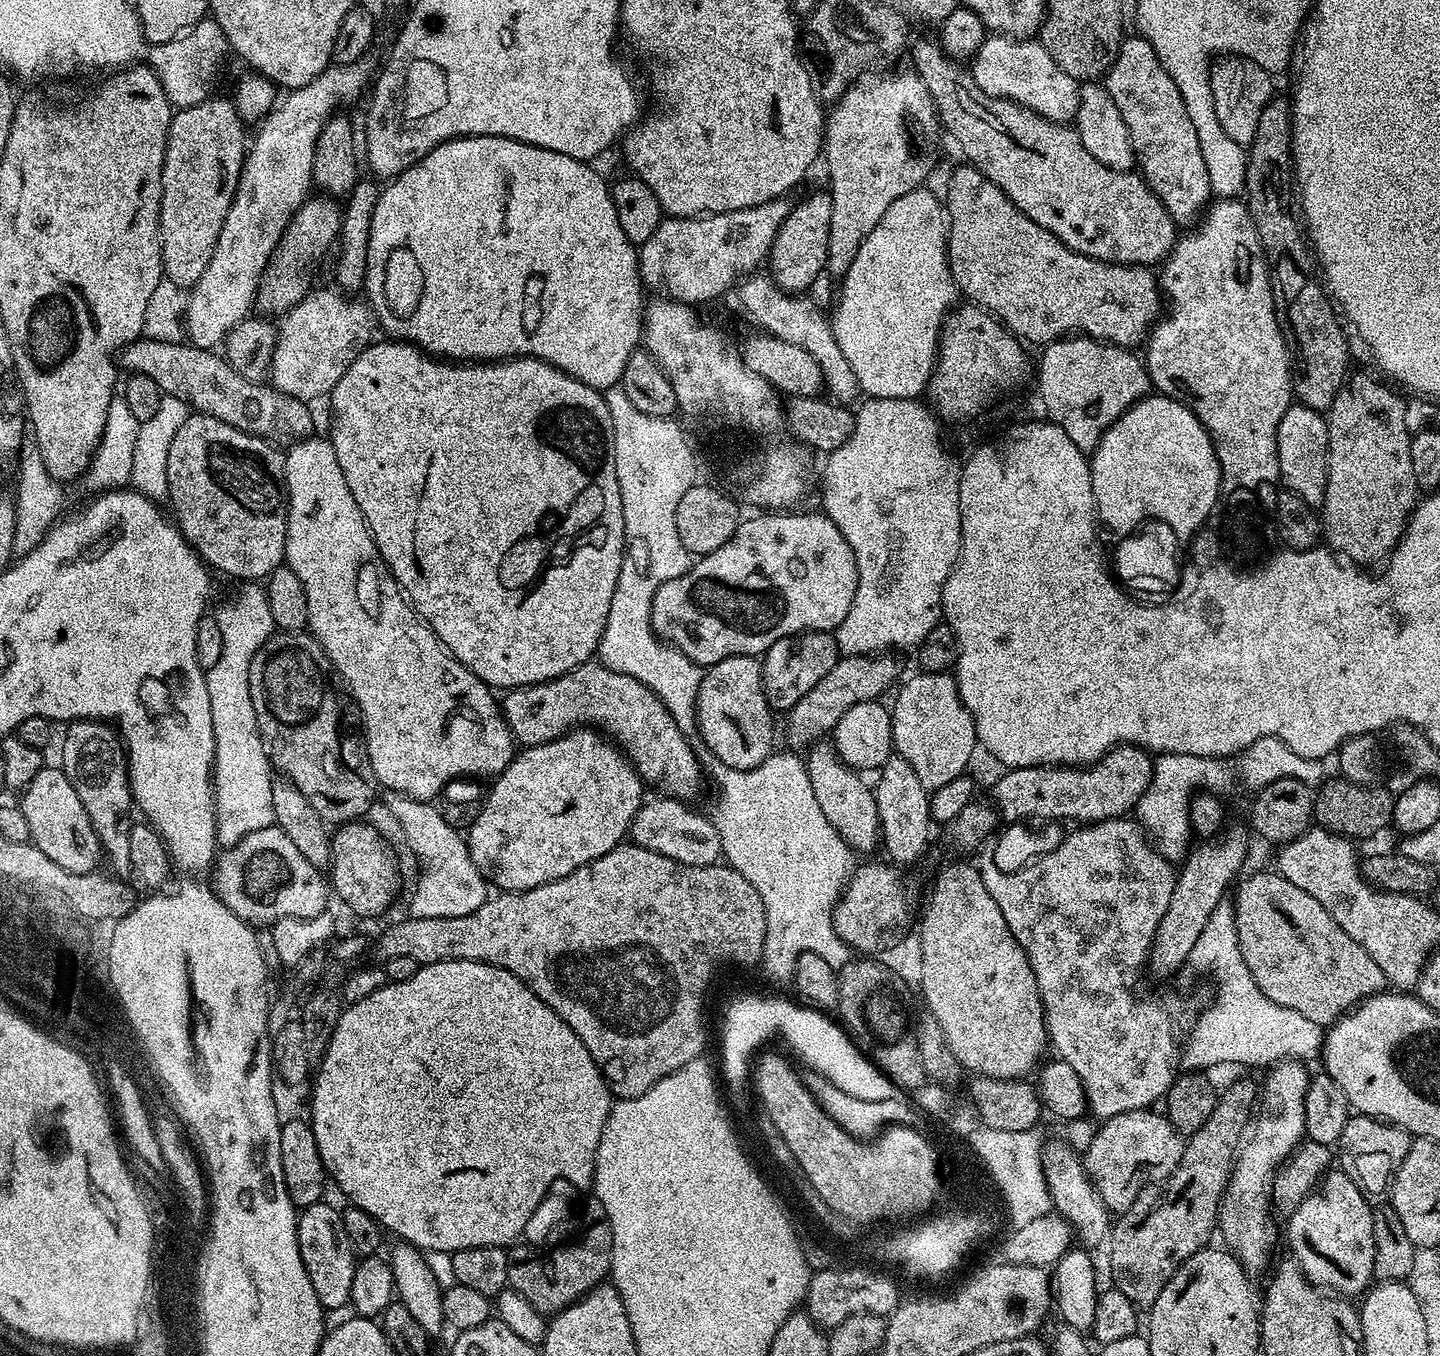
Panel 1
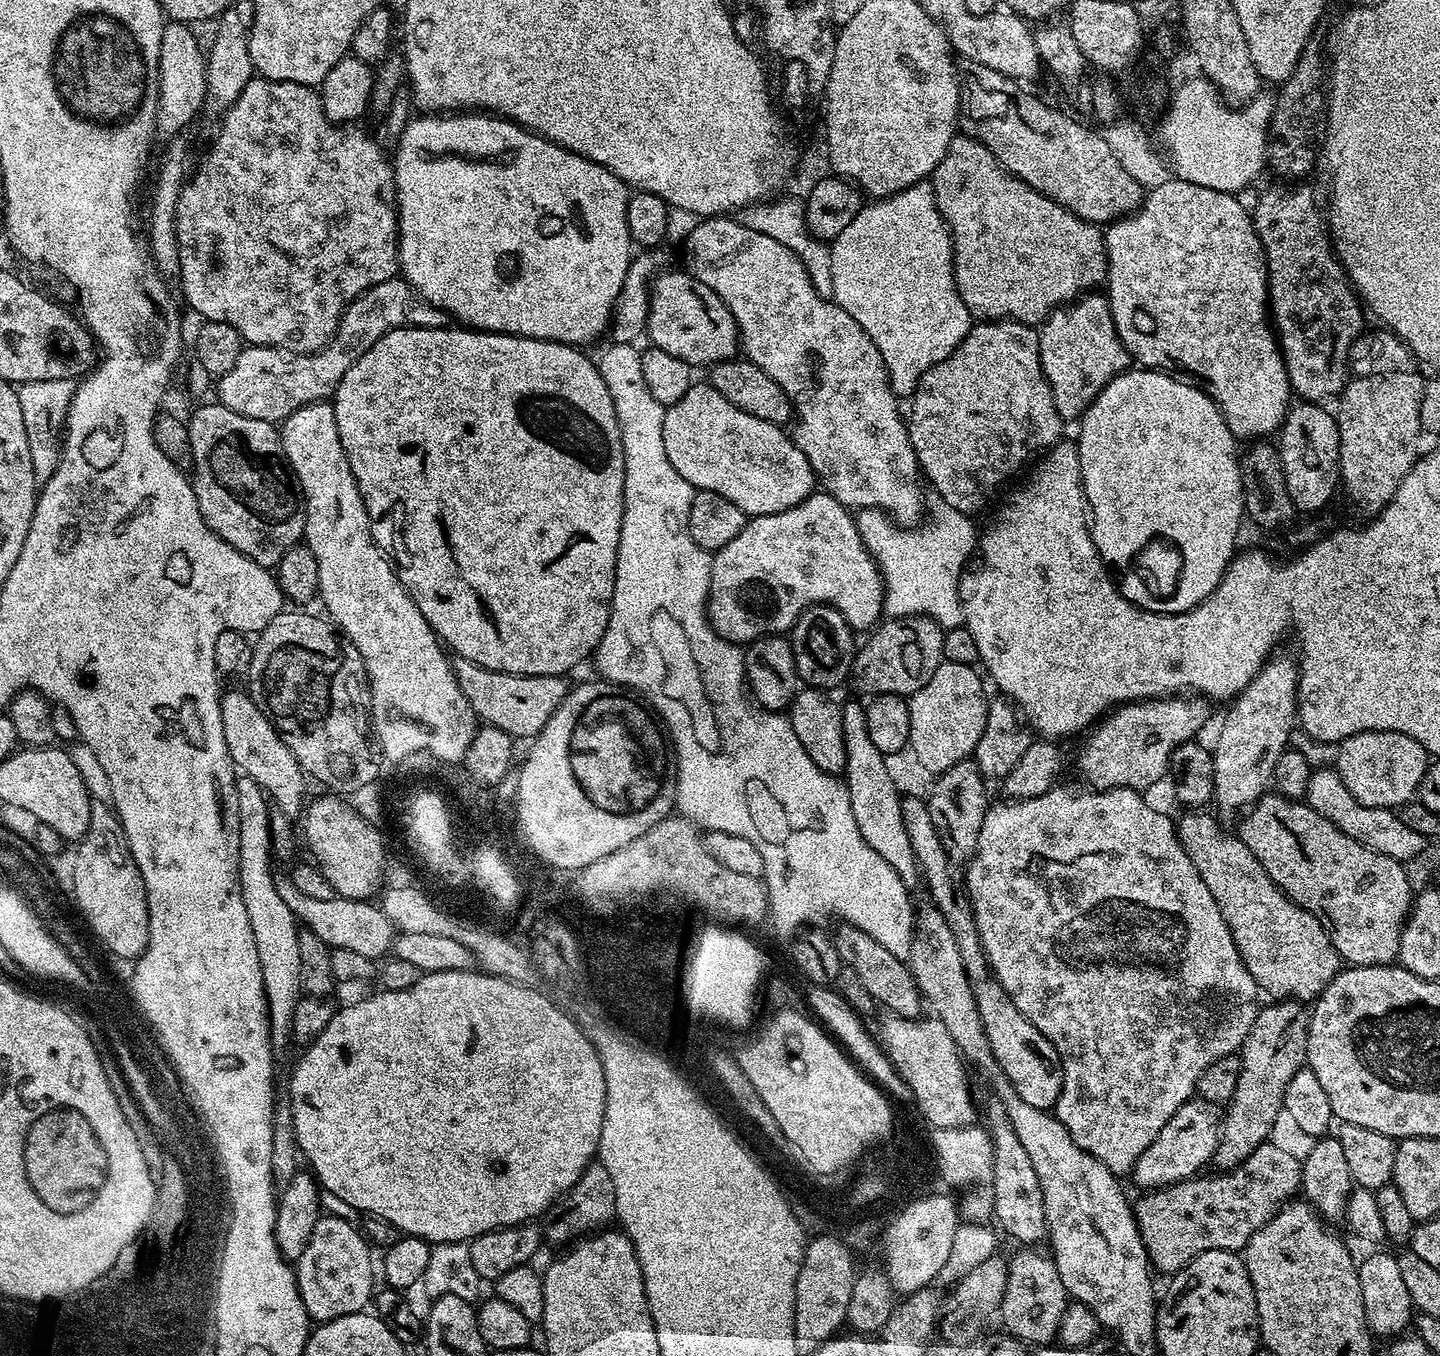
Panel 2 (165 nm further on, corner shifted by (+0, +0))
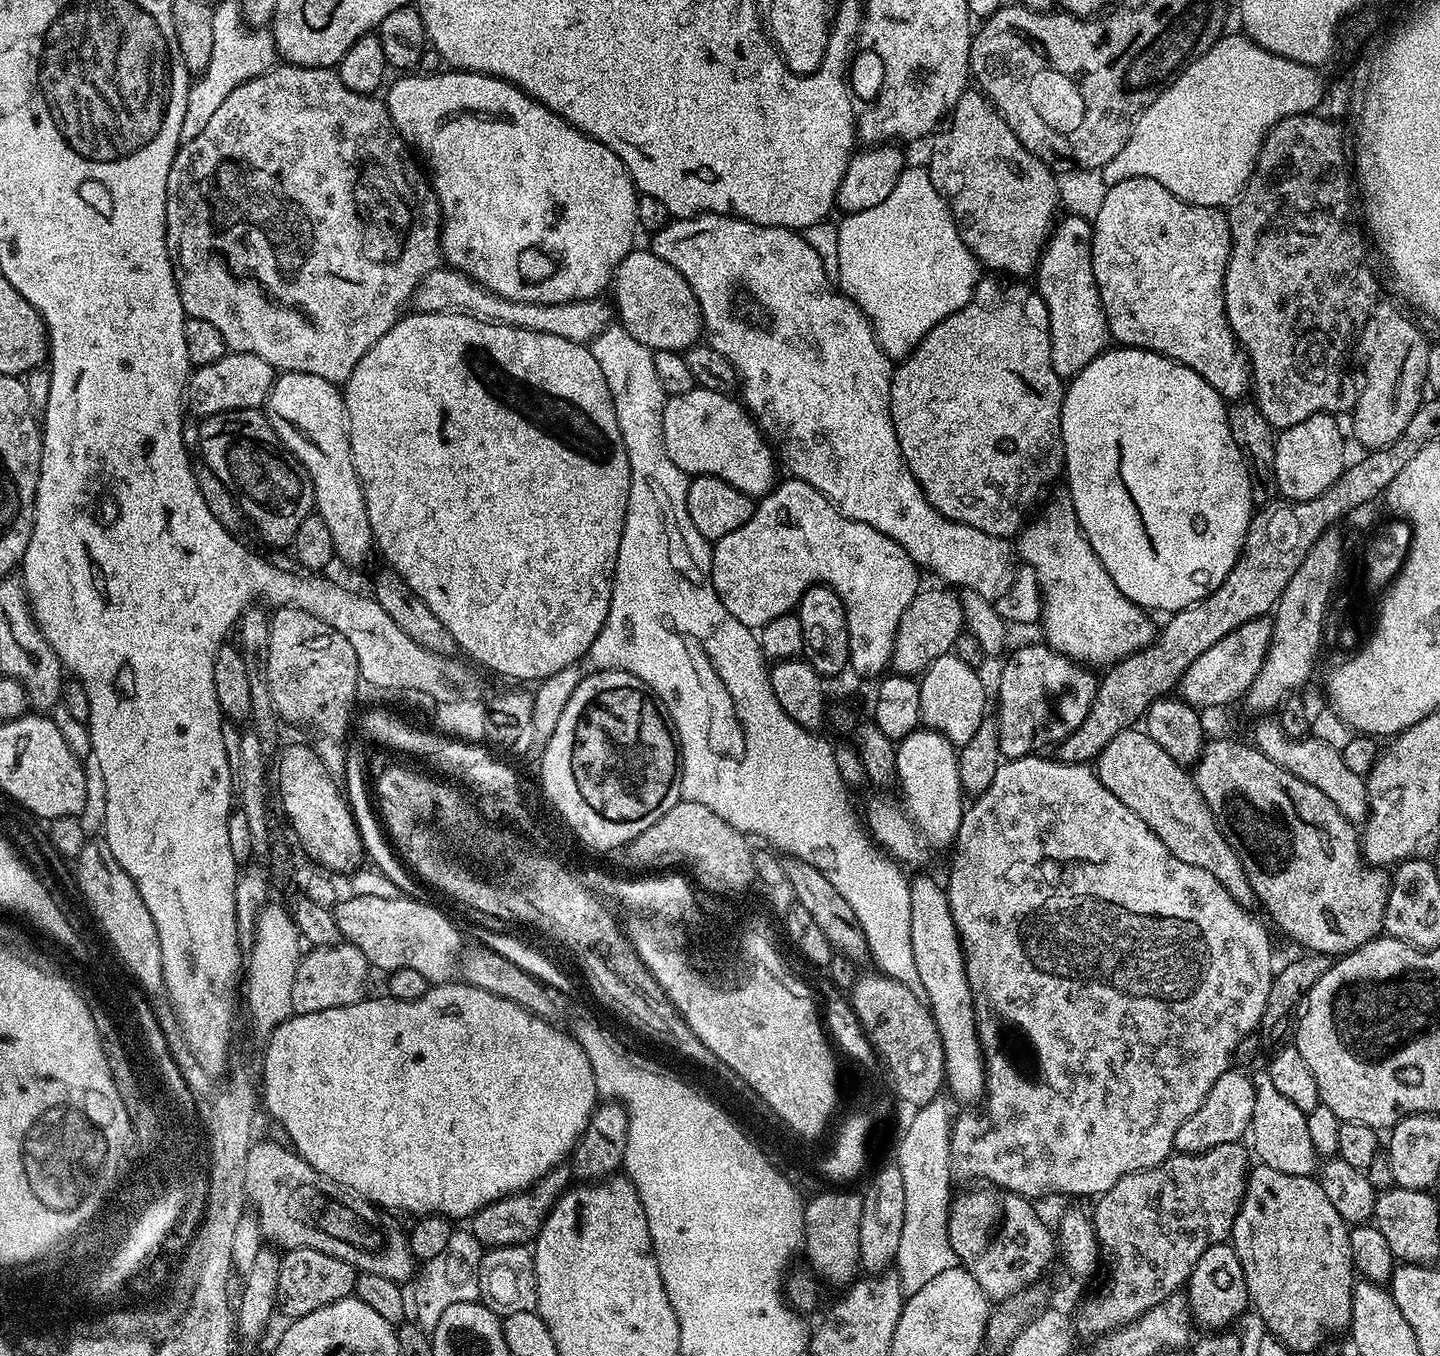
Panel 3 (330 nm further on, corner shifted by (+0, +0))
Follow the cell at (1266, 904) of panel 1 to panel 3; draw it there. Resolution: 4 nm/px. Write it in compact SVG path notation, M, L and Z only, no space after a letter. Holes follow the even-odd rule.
M1136 726L1124 729L1100 751L1094 764L1096 775L1106 786L1106 790L1114 794L1114 798L1121 800L1129 810L1138 814L1138 818L1142 818L1146 826L1150 826L1150 830L1154 830L1154 834L1171 850L1174 858L1190 866L1198 866L1206 870L1206 874L1214 874L1214 878L1218 878L1218 882L1230 894L1230 898L1234 898L1234 902L1238 902L1243 908L1251 909L1257 903L1257 899L1246 878L1246 870L1242 870L1238 854L1234 854L1234 850L1216 825L1216 819L1206 806L1202 794L1196 789L1195 779L1189 773L1187 776L1184 773L1187 772L1185 765L1174 762L1174 758L1170 758L1170 754L1166 754L1166 750L1162 750L1162 746L1158 746L1158 742L1154 742L1154 738L1150 738L1147 731L1140 729L1139 732L1138 729Z

